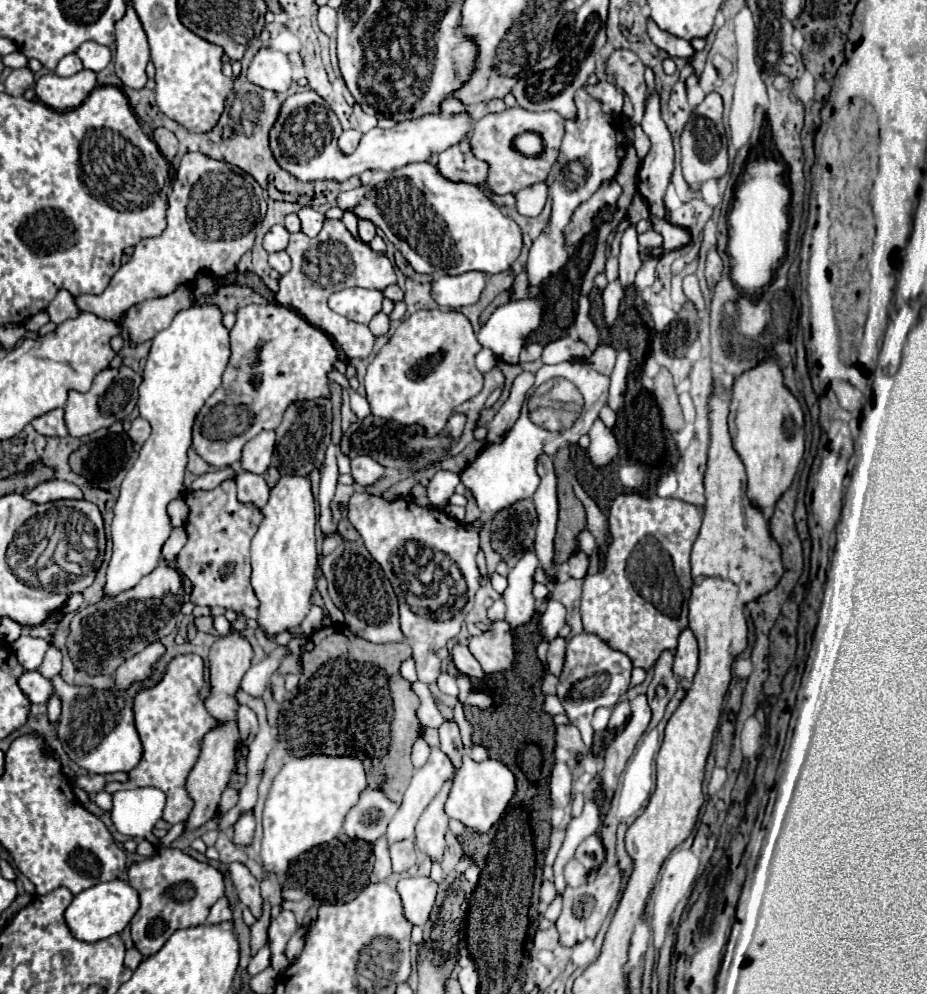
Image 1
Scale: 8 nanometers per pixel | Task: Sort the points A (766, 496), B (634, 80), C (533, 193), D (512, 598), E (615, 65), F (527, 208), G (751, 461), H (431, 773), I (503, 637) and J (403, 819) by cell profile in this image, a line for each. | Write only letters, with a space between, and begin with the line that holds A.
A G
B E
C F
D
H J
I

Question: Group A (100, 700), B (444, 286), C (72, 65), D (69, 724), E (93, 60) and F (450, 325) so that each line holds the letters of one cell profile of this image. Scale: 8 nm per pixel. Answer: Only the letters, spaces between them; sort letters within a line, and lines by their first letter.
A D
B
C
E
F

